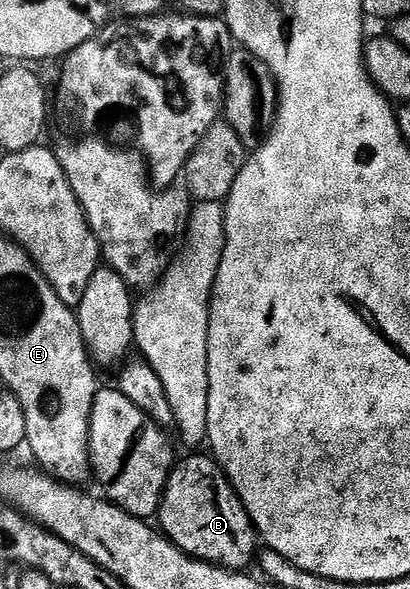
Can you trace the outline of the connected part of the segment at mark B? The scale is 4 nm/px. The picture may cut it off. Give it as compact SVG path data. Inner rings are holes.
M193 452L190 458L185 458L176 463L174 465L173 470L169 473L169 479L165 484L165 490L162 492L161 496L161 506L158 507L157 513L155 515L156 521L161 521L159 523L159 529L162 534L165 535L166 538L169 539L170 542L174 542L177 547L185 554L189 554L192 558L197 558L200 562L209 562L212 566L221 566L225 570L235 570L238 572L244 571L246 569L245 566L249 561L254 561L255 555L259 550L259 535L257 533L256 528L253 526L253 521L251 520L251 516L247 512L247 508L241 503L241 498L235 492L235 488L229 483L229 478L226 476L225 471L222 470L221 465L217 462L216 458L210 456L208 453L205 454L197 454L201 452Z

